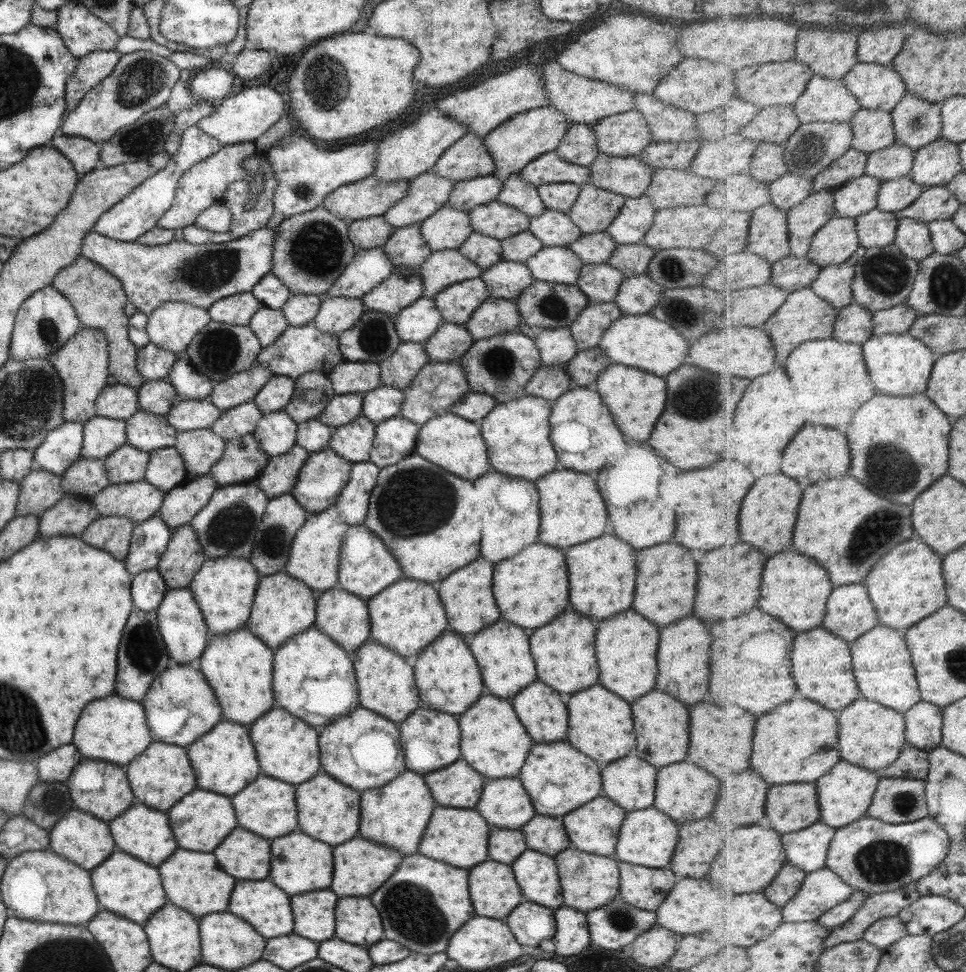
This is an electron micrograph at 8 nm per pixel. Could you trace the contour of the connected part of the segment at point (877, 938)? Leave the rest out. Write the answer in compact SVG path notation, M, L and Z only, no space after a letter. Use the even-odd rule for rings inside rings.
M893 916L873 923L864 934L864 940L877 946L881 951L891 948L909 934L908 928L900 920L900 916Z

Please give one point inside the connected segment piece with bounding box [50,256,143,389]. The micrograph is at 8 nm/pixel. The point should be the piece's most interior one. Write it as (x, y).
(97, 298)

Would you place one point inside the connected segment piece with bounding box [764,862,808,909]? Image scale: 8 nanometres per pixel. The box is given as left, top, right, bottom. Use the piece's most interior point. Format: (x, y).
(787, 884)

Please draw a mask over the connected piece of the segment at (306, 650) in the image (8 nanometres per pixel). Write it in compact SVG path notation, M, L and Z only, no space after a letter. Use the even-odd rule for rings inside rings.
M313 626L288 638L278 649L274 649L273 651L271 672L272 693L275 705L285 709L289 714L297 716L297 718L300 718L308 725L325 726L325 724L329 724L329 718L321 718L321 716L315 716L315 714L309 714L309 712L303 710L305 694L301 692L301 682L293 682L293 676L295 676L293 672L297 670L301 676L319 678L319 680L321 680L321 678L327 678L329 674L337 674L339 678L349 678L349 676L351 676L351 686L355 688L356 678L354 677L351 655ZM313 662L319 664L319 666L313 666ZM311 670L321 670L321 672L317 672L317 676L313 676Z

